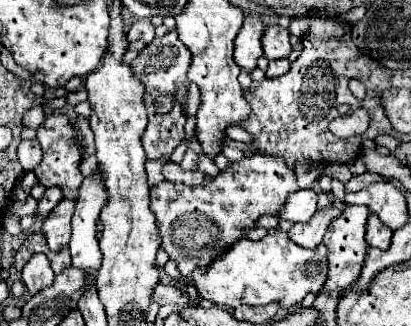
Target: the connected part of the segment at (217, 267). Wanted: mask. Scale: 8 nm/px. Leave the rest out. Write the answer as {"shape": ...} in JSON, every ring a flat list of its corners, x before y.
{"shape":[[276,230,258,242,240,238,230,250,220,254,210,268,194,270,192,278,202,298,232,310,238,308,238,304,264,306,270,302,278,302,280,308,288,310,300,304,306,294,320,294,322,286,326,284,326,278,304,276,304,270,300,270,300,246,294,246,294,242,290,242,288,234,282,230]]}

